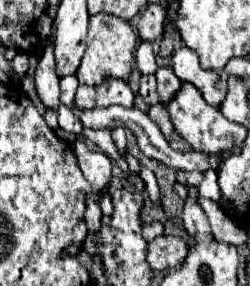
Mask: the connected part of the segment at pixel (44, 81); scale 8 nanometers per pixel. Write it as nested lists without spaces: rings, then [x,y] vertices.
[[[49,36],[49,42],[39,58],[39,64],[33,74],[37,94],[41,102],[47,108],[57,110],[59,106],[59,76],[55,72],[55,56],[53,56],[53,36]]]

